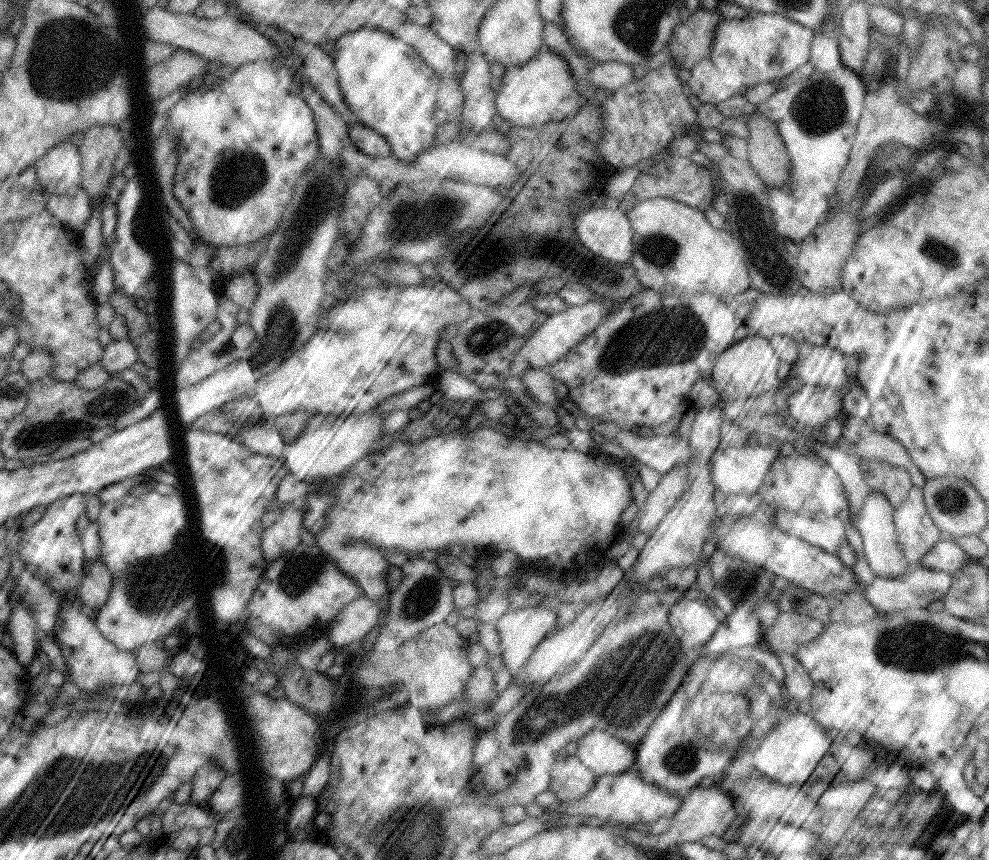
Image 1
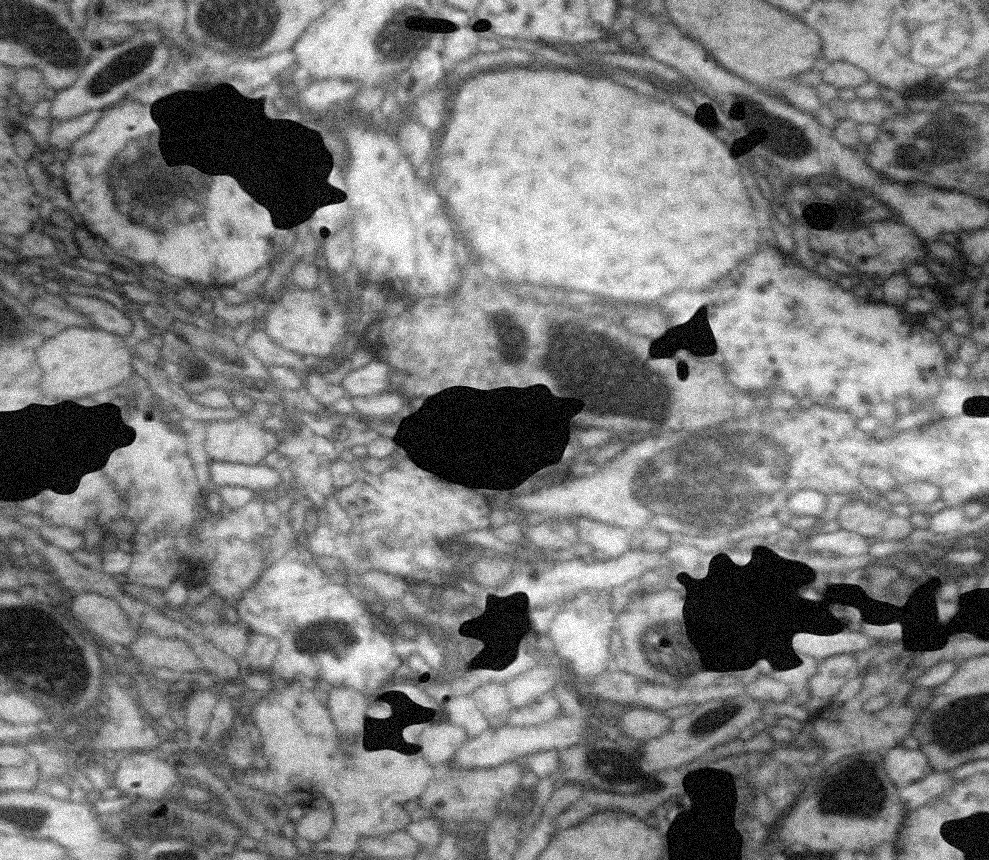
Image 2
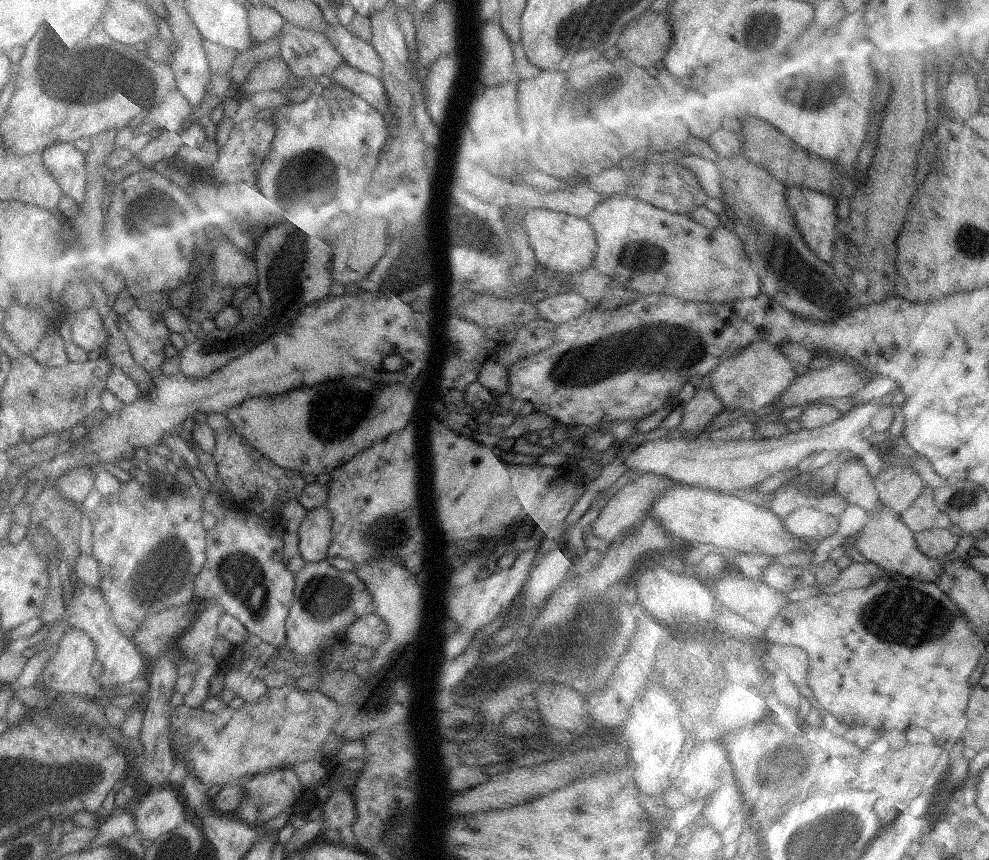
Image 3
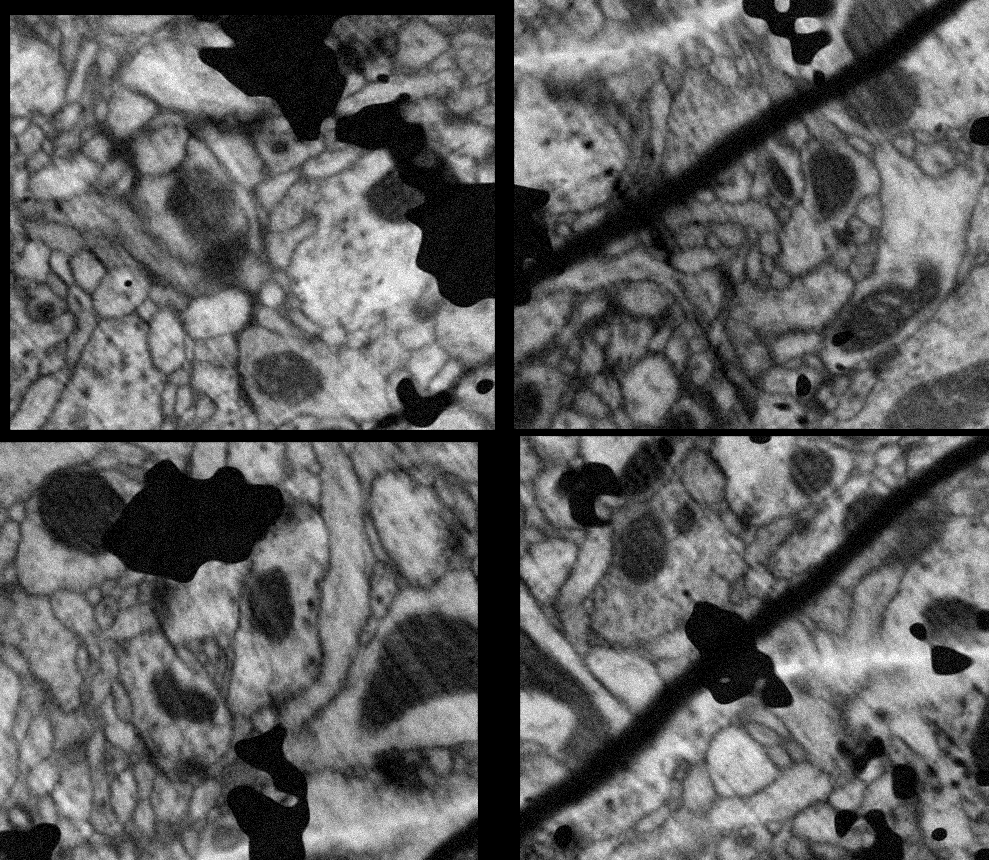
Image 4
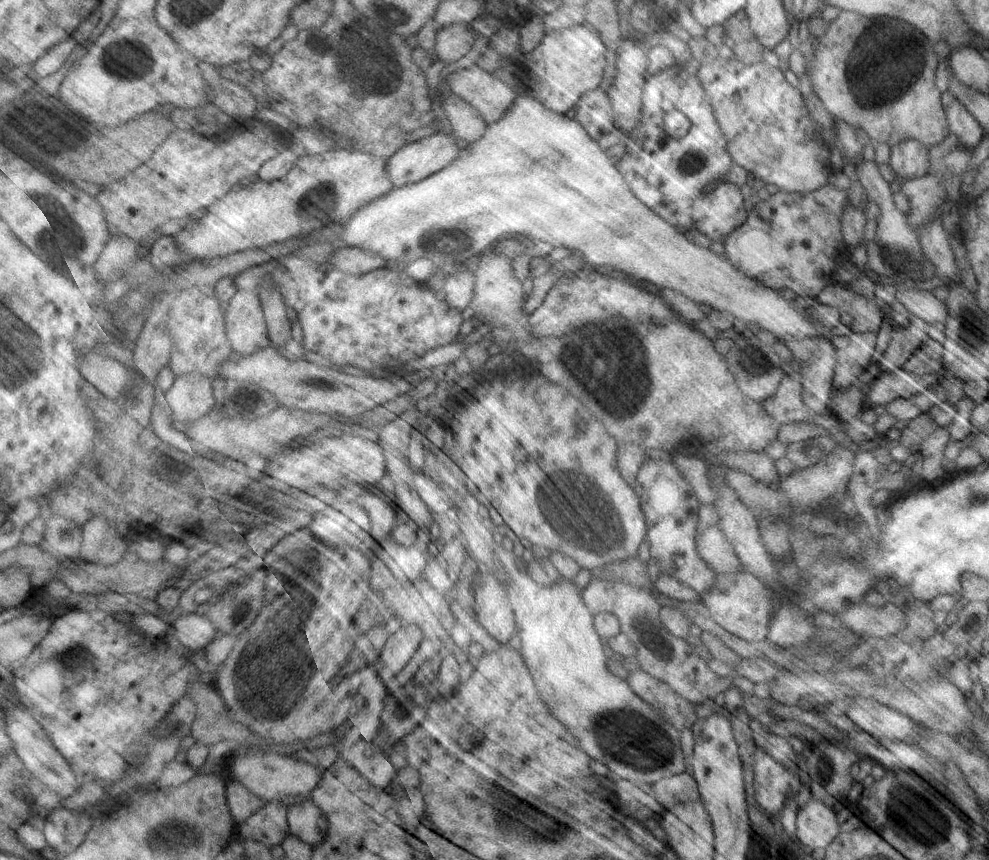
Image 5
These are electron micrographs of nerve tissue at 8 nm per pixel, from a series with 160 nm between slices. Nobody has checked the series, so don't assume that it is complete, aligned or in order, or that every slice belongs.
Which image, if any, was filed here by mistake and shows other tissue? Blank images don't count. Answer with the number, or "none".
2

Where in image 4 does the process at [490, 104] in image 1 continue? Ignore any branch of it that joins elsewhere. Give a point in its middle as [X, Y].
[450, 666]

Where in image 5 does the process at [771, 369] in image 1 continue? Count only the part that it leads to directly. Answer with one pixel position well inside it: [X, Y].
[246, 323]

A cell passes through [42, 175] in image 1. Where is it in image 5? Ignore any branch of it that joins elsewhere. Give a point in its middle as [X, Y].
[912, 160]

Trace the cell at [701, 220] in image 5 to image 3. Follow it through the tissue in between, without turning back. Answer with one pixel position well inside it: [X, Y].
[323, 148]

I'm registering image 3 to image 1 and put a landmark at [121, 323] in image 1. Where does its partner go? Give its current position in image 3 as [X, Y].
[81, 300]

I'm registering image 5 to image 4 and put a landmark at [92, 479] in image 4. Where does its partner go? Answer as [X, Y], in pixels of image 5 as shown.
[875, 31]

